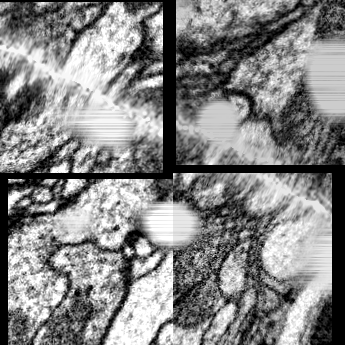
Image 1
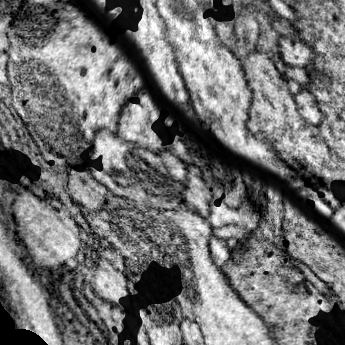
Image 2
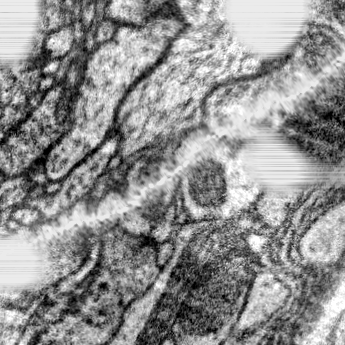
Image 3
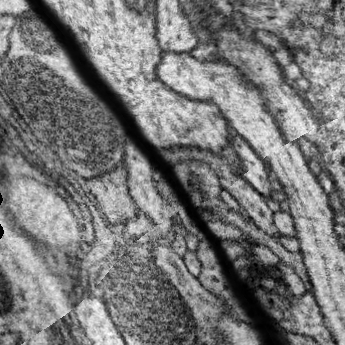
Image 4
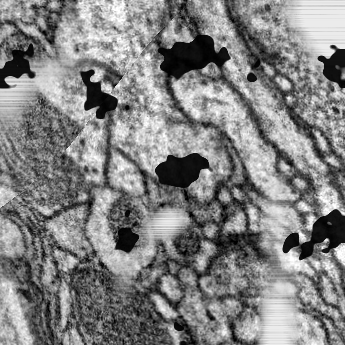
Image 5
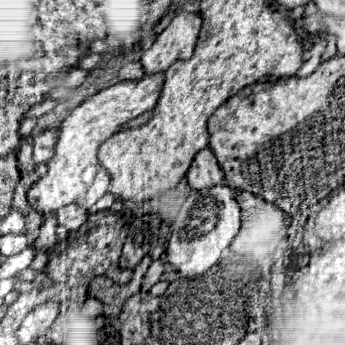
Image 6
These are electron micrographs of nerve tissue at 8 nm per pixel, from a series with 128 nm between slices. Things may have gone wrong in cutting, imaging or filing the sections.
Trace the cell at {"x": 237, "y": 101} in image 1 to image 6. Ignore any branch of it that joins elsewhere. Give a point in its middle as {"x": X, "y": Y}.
{"x": 206, "y": 172}

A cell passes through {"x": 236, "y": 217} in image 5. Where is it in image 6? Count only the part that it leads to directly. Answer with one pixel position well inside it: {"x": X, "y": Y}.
{"x": 75, "y": 178}

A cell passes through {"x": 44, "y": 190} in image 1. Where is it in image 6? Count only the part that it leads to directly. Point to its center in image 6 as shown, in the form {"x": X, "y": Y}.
{"x": 10, "y": 245}

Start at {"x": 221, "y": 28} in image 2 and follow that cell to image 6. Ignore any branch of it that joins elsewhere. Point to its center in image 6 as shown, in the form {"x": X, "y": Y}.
{"x": 132, "y": 72}

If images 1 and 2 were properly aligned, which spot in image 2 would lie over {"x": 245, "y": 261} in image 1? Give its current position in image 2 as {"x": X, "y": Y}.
{"x": 103, "y": 245}

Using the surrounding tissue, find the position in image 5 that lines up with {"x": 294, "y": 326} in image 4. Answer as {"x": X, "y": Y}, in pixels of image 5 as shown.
{"x": 318, "y": 307}

